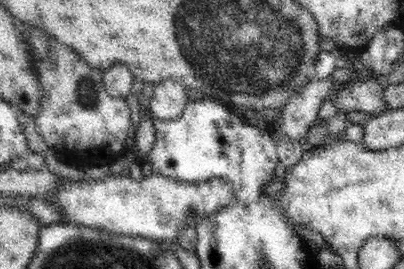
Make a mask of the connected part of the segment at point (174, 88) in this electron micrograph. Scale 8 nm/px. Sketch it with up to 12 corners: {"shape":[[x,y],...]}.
{"shape":[[167,78],[149,98],[152,115],[174,121],[186,107],[187,88]]}

